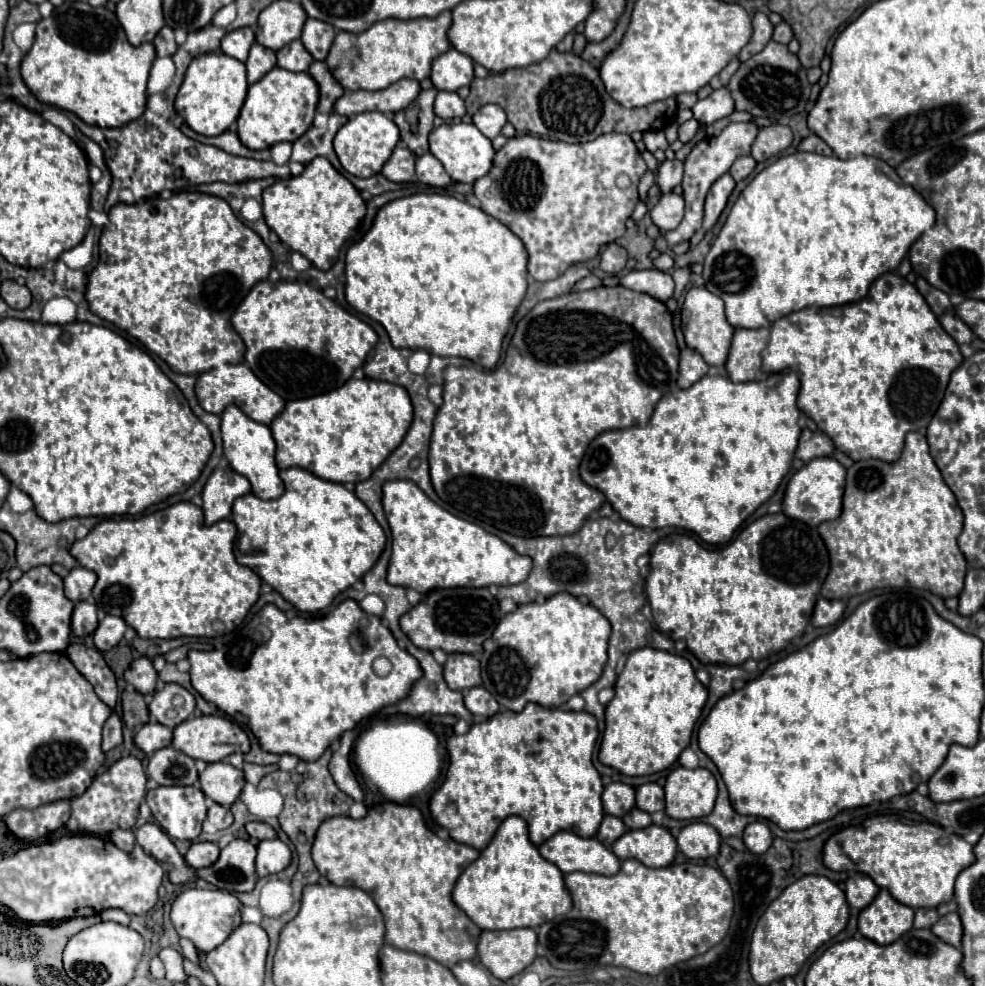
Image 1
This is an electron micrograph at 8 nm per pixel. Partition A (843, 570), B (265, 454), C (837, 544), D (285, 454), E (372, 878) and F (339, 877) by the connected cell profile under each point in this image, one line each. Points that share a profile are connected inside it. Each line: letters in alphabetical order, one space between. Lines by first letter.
A C
B
D
E F

